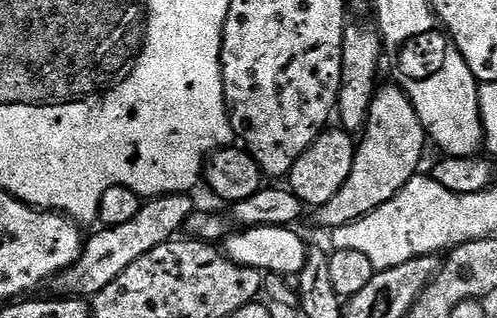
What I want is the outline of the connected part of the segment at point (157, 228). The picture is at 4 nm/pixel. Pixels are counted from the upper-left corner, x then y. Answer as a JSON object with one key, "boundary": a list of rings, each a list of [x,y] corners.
{"boundary":[[[185,193],[150,198],[142,202],[139,213],[135,213],[131,221],[126,221],[124,225],[97,229],[90,239],[88,236],[84,240],[81,256],[67,269],[53,276],[51,287],[57,290],[54,292],[61,297],[92,297],[107,289],[107,285],[111,285],[111,281],[115,281],[115,277],[119,277],[127,265],[135,265],[143,253],[151,253],[151,249],[182,234],[185,222],[195,210],[195,204],[189,198]]]}

